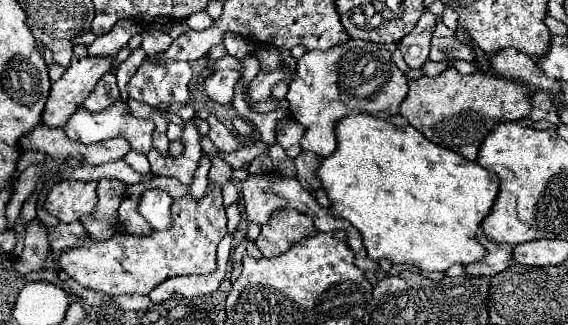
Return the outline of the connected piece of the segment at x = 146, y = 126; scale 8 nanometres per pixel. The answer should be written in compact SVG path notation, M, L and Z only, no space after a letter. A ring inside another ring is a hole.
M115 101L115 105L107 107L105 111L99 113L91 113L85 107L79 107L71 119L67 121L67 125L63 127L63 131L67 133L67 137L73 137L73 141L81 141L81 143L99 143L103 139L109 137L127 137L127 141L131 143L131 149L139 151L139 153L149 153L151 149L151 133L153 133L155 125L149 119L137 119L133 115L129 115L127 107L123 105L123 101Z

